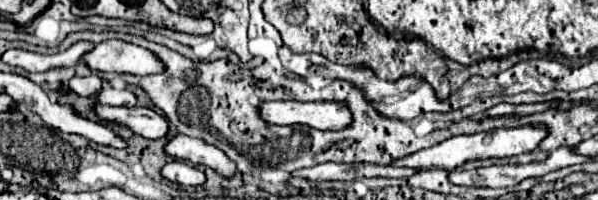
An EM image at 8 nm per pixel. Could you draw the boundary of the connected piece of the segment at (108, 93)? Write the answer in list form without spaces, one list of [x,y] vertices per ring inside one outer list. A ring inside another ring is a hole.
[[[105,88],[99,94],[99,104],[107,104],[107,106],[135,106],[137,104],[137,96],[129,90],[115,90],[115,88]]]

